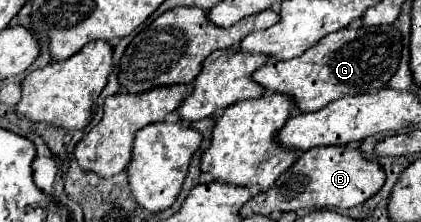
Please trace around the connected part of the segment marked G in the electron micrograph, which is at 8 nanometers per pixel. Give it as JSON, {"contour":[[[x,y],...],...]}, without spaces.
{"contour":[[[393,25],[347,27],[321,39],[321,43],[305,51],[305,55],[301,57],[287,61],[271,59],[253,73],[253,79],[269,91],[291,95],[299,111],[309,113],[323,109],[325,105],[329,105],[335,99],[341,99],[343,95],[377,93],[379,89],[383,89],[389,83],[389,79],[397,73],[401,51],[401,31]]]}

